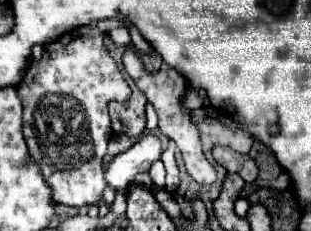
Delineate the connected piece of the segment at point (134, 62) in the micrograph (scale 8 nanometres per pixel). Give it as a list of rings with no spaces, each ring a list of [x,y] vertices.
[[[127,50],[125,56],[123,56],[123,64],[125,64],[125,70],[129,72],[129,76],[133,78],[133,82],[137,84],[137,88],[147,96],[147,100],[153,104],[153,108],[159,112],[159,130],[163,136],[175,140],[177,148],[181,150],[182,158],[185,167],[195,182],[199,184],[211,184],[215,180],[215,168],[207,162],[207,158],[203,156],[203,150],[201,150],[201,142],[199,142],[199,132],[197,128],[191,124],[189,120],[189,112],[181,110],[179,106],[179,98],[185,94],[187,90],[187,84],[185,84],[185,78],[175,72],[175,70],[159,70],[159,72],[145,72],[143,70],[143,64],[139,62],[137,54],[133,50]]]

